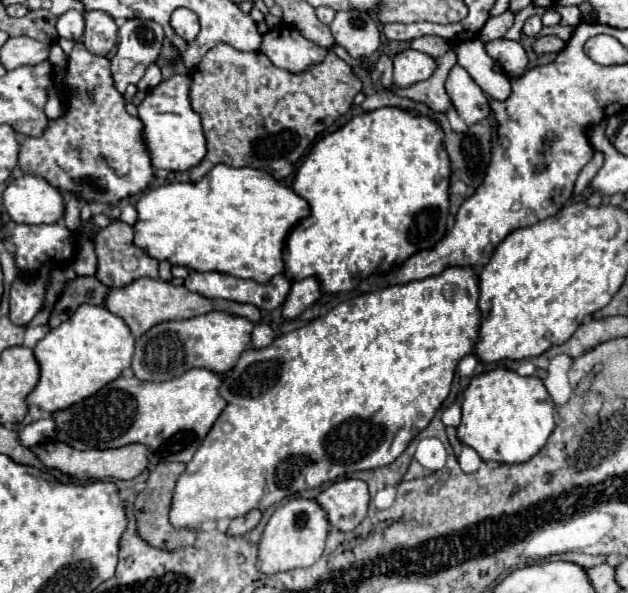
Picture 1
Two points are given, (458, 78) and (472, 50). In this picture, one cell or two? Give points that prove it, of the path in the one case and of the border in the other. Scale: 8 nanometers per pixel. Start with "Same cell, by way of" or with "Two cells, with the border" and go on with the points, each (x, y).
Two cells, with the border (457, 63), (468, 71), (468, 74), (489, 96), (489, 99)

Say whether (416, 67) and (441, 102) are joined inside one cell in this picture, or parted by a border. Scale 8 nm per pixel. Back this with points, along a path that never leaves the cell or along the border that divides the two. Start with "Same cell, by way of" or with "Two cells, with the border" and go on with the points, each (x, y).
Two cells, with the border (393, 85), (399, 89), (406, 89), (418, 82), (422, 82), (422, 80), (428, 80), (438, 69), (436, 59)

